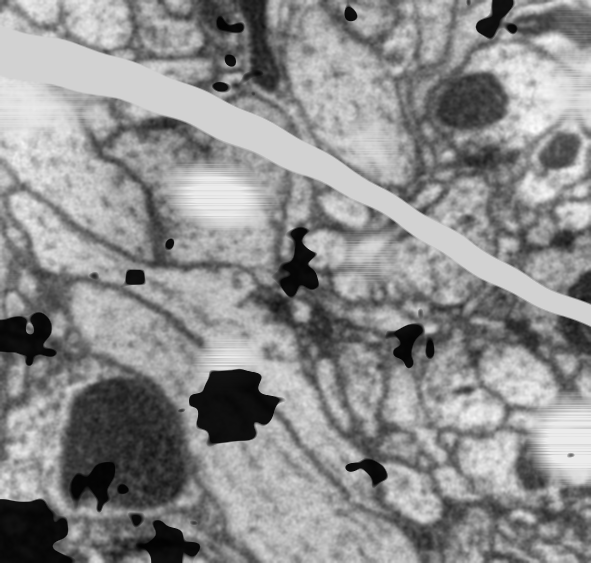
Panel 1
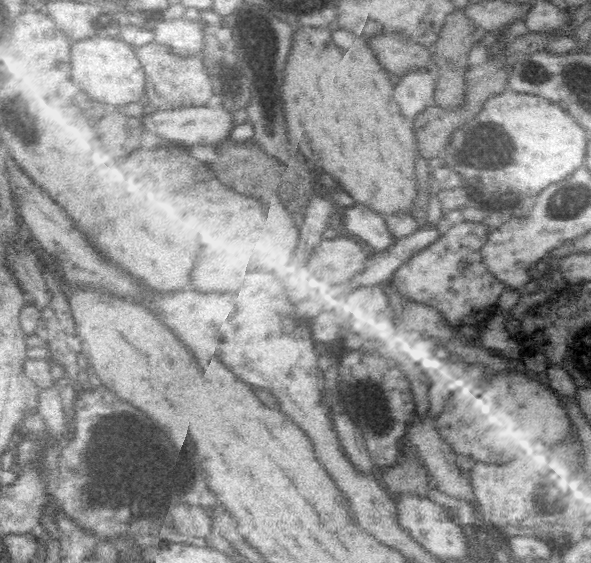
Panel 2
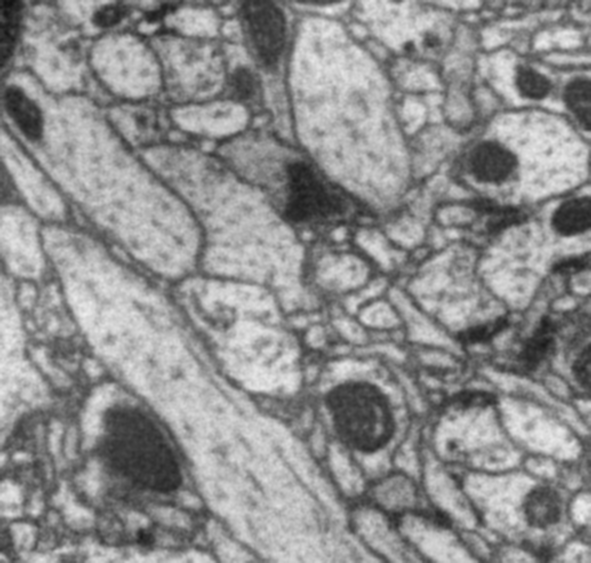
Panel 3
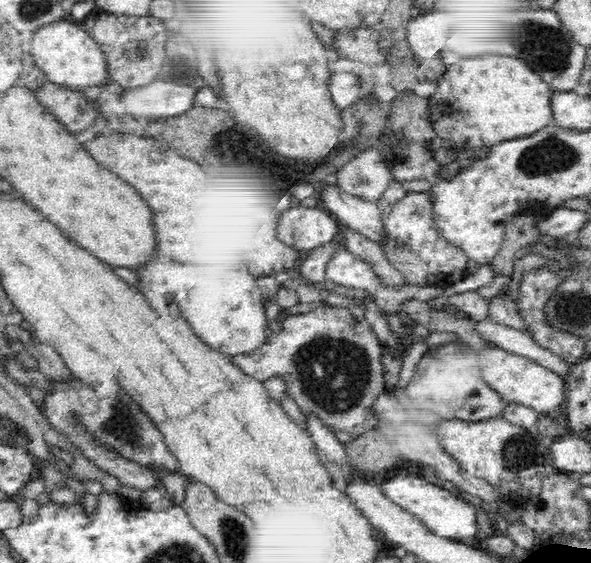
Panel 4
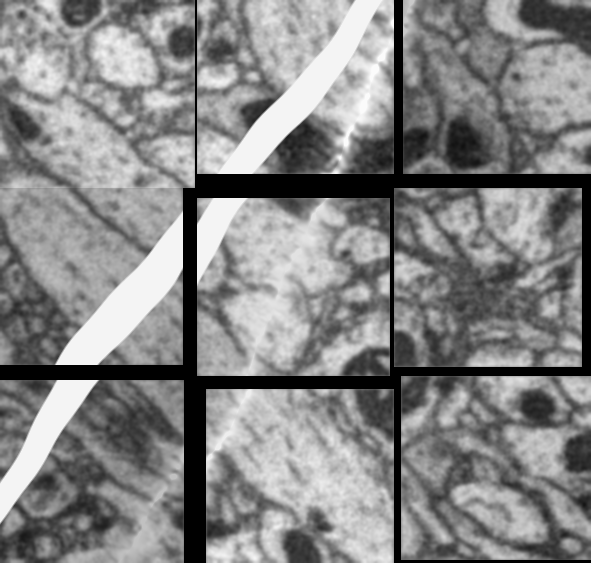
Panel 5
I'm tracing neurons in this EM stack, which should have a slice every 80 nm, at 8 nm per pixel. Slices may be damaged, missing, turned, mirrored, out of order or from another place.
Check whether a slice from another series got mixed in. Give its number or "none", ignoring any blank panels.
none

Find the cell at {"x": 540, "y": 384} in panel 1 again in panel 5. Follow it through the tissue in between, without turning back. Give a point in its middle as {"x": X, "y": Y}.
{"x": 590, "y": 385}

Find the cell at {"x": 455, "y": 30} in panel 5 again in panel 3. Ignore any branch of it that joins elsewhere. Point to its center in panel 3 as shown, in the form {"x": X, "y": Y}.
{"x": 410, "y": 76}

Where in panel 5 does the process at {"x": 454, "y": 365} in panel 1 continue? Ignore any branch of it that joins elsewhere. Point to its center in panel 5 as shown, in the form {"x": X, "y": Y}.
{"x": 518, "y": 382}

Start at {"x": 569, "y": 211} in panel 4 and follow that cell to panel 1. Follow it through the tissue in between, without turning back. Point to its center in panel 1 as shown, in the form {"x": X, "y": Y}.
{"x": 572, "y": 217}

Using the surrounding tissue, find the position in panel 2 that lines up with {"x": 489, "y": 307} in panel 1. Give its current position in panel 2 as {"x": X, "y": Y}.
{"x": 496, "y": 331}

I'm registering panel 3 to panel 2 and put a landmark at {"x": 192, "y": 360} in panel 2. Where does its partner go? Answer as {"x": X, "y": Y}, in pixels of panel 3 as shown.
{"x": 191, "y": 344}

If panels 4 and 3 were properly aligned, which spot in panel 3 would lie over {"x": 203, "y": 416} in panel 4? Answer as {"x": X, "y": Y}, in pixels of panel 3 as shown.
{"x": 230, "y": 452}

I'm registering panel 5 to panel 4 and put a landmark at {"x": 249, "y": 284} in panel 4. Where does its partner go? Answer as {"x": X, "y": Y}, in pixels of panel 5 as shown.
{"x": 300, "y": 302}

